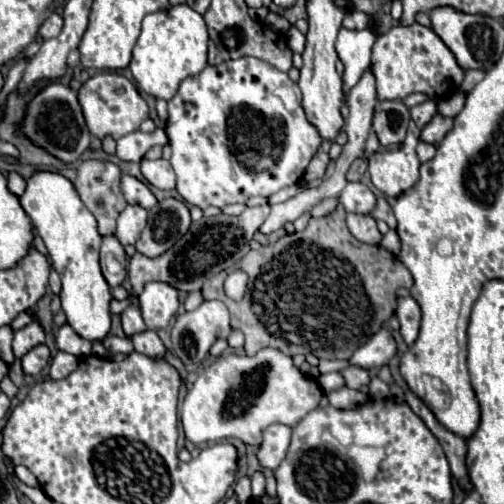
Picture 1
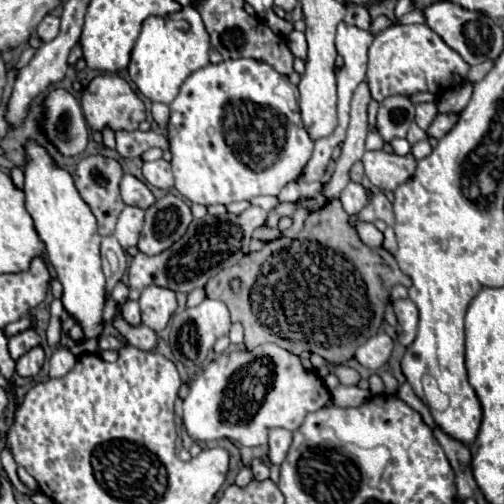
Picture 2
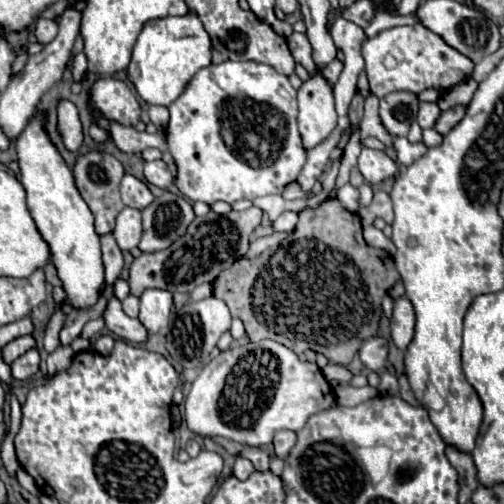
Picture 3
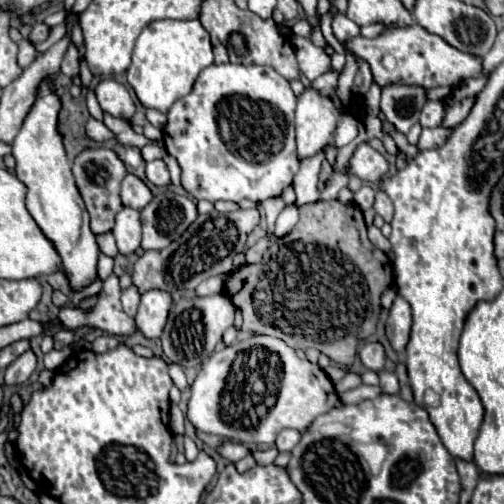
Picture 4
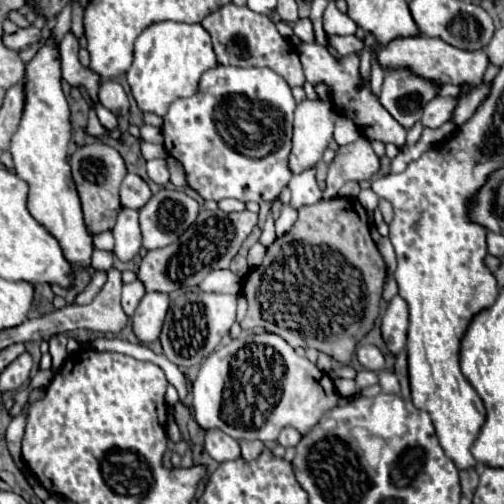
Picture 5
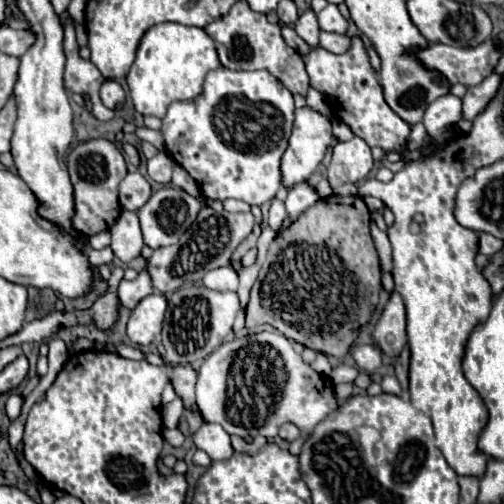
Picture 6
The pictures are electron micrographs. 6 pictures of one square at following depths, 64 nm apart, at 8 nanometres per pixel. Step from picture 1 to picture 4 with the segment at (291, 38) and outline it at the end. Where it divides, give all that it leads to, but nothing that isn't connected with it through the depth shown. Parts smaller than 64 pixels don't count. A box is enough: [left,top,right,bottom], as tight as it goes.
[292,36,332,82]

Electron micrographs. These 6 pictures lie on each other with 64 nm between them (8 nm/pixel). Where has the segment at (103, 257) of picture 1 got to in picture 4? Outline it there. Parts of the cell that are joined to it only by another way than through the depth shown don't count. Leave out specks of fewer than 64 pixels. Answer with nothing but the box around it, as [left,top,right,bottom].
[96,232,118,258]

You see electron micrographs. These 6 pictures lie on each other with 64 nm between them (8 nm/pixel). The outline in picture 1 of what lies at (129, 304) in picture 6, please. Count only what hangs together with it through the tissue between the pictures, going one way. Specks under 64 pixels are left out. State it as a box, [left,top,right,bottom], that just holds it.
[122,306,146,336]

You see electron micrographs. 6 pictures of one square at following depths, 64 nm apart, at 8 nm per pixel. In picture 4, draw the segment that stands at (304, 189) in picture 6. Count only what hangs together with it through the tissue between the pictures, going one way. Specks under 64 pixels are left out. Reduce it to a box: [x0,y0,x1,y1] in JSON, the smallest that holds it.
[292,152,324,206]

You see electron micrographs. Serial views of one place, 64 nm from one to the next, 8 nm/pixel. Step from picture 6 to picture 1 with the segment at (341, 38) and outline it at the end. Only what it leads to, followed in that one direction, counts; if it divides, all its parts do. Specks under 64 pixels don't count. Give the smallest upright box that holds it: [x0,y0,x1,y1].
[372,26,464,100]

